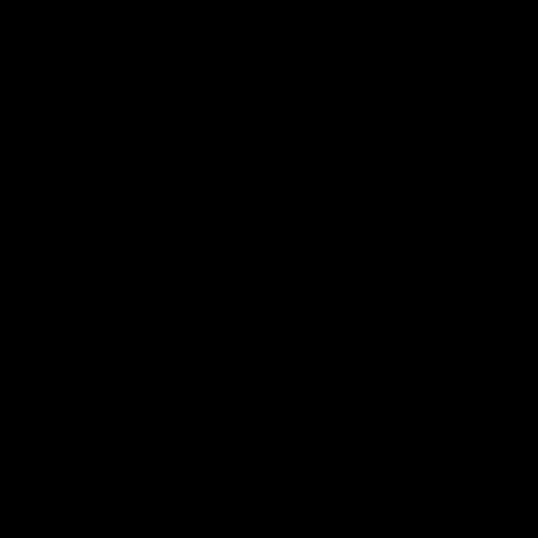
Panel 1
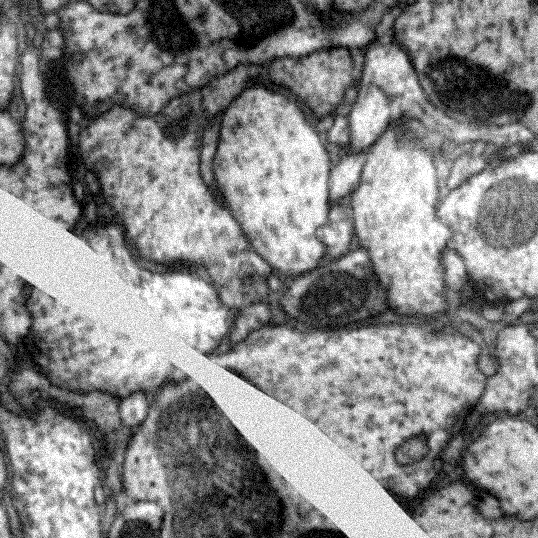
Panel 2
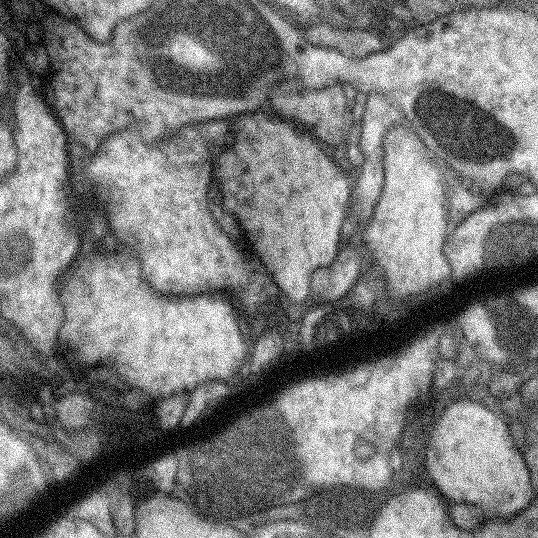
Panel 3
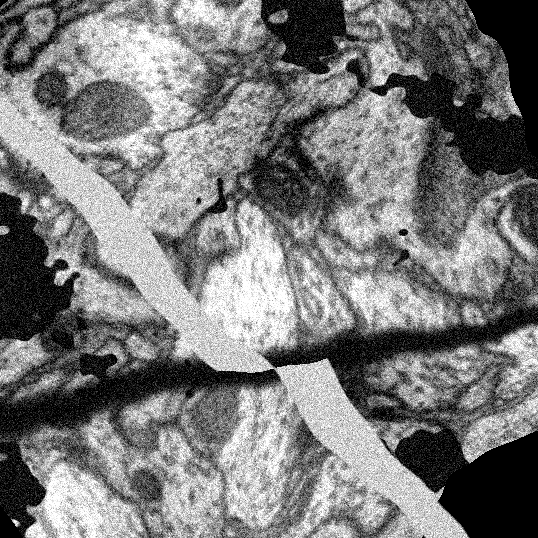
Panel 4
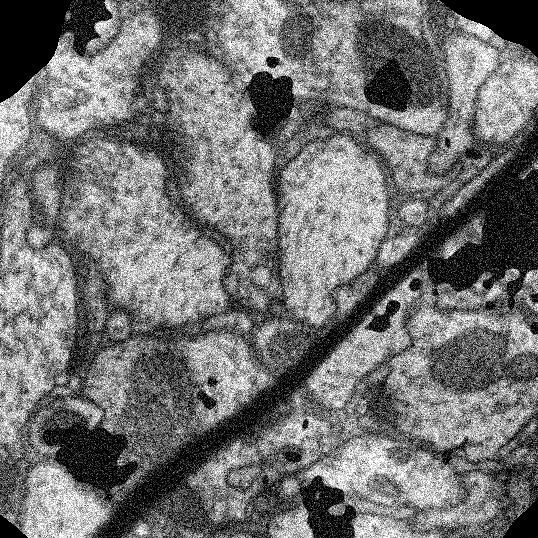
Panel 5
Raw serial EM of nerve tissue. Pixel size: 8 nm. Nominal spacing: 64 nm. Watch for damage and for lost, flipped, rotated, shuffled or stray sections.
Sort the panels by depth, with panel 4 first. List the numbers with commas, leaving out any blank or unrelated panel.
4, 5, 2, 3

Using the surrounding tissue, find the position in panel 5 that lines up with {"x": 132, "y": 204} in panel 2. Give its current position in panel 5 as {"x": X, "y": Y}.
{"x": 198, "y": 152}

